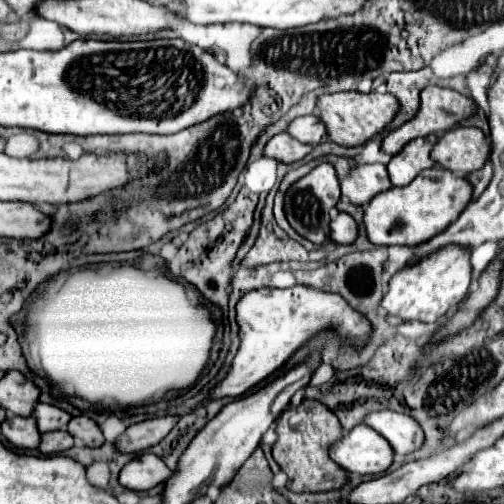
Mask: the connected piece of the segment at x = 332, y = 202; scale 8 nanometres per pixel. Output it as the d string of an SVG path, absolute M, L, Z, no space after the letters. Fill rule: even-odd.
M324 162L324 164L316 166L308 176L298 180L294 186L290 186L290 190L286 192L284 212L286 212L286 218L288 218L290 226L300 236L304 236L306 240L310 240L314 244L322 244L328 236L328 224L330 224L328 212L338 204L338 200L340 200L338 176L336 176L332 164Z

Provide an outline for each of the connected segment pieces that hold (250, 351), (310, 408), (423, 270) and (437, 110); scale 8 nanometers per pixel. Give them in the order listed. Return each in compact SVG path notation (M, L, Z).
M306 286L252 290L238 302L236 320L240 324L240 350L230 374L212 390L212 398L246 394L258 382L280 370L314 334L322 330L336 330L340 336L340 348L352 348L354 352L366 348L372 332L370 320L366 320L362 312L354 312L342 296Z
M302 400L294 410L282 412L282 418L278 422L278 440L274 444L274 460L286 472L288 484L286 488L290 492L302 494L302 492L330 492L330 490L340 490L348 480L348 472L344 468L338 468L334 460L330 460L330 444L342 436L342 426L338 418L334 416L328 406L324 406L318 400Z
M442 248L438 256L430 256L430 260L414 264L414 268L398 270L390 280L390 290L382 298L382 308L386 308L390 316L400 316L404 322L410 320L438 322L452 302L458 302L466 296L470 282L472 282L470 252L462 248Z
M428 86L424 92L422 92L422 104L420 104L420 110L418 114L406 122L404 126L400 126L398 130L392 130L384 140L382 140L382 150L388 154L388 156L396 156L398 150L402 150L410 140L414 138L420 138L420 136L428 136L428 134L442 134L446 132L448 128L452 128L454 124L458 124L460 120L468 118L470 114L476 112L476 106L470 98L462 96L460 92L456 90L450 90L450 88L440 88L440 86Z

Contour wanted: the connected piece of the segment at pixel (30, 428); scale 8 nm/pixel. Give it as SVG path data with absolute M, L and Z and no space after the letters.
M8 414L8 418L2 424L2 434L6 436L6 440L16 446L16 448L38 448L40 446L40 436L38 434L38 426L34 416L24 418L24 416L12 416Z

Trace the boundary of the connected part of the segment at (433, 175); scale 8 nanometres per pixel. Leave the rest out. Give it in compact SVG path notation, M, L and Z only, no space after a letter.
M430 168L422 170L408 186L390 188L380 192L364 206L364 224L368 232L368 240L376 246L414 246L422 244L422 240L430 240L448 228L472 200L472 184L452 174L446 168Z

